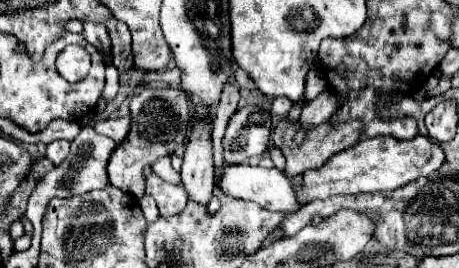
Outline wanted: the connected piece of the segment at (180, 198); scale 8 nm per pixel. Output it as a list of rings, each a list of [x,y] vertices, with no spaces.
[[[154,173],[146,177],[146,193],[156,199],[160,215],[174,215],[176,211],[182,211],[188,199],[182,183],[168,183]]]

